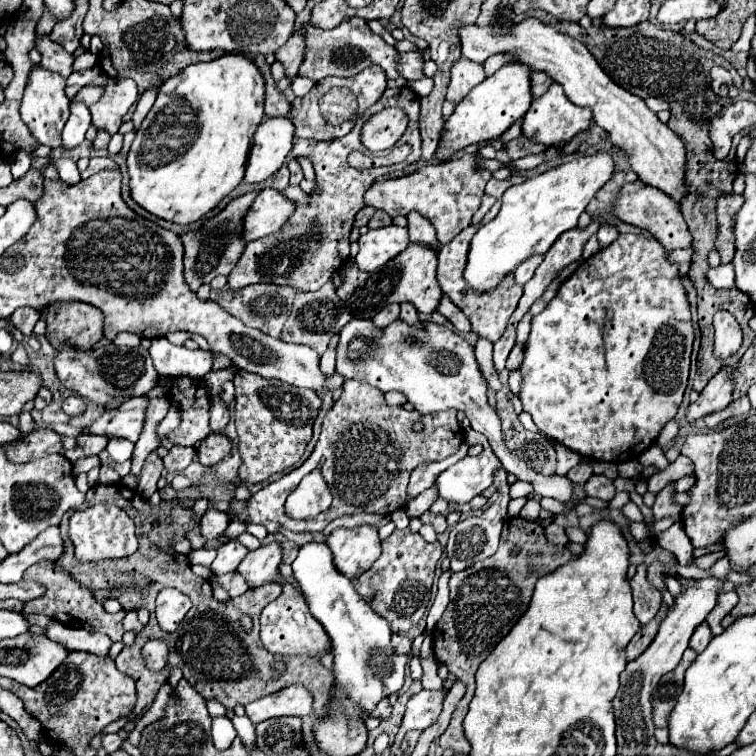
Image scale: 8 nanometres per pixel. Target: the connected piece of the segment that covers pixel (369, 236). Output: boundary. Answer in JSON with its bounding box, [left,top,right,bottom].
[355,225,409,271]

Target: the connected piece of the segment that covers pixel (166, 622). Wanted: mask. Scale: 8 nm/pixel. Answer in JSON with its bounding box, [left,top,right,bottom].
[155,589,191,633]

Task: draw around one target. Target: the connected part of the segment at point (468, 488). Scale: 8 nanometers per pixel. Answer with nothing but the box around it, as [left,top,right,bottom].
[437,426,501,503]

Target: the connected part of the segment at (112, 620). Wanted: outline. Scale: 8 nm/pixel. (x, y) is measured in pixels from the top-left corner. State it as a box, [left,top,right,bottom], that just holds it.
[23,561,129,641]

